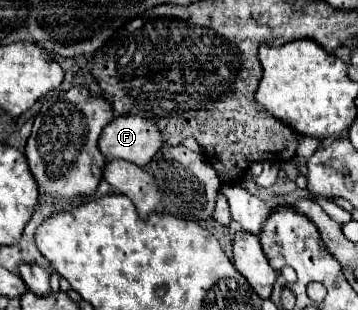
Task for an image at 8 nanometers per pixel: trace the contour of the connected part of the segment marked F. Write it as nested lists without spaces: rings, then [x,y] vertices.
[[[135,115],[115,117],[99,139],[99,149],[107,161],[125,159],[139,163],[139,167],[145,167],[161,145],[163,139],[159,137],[157,125]]]

